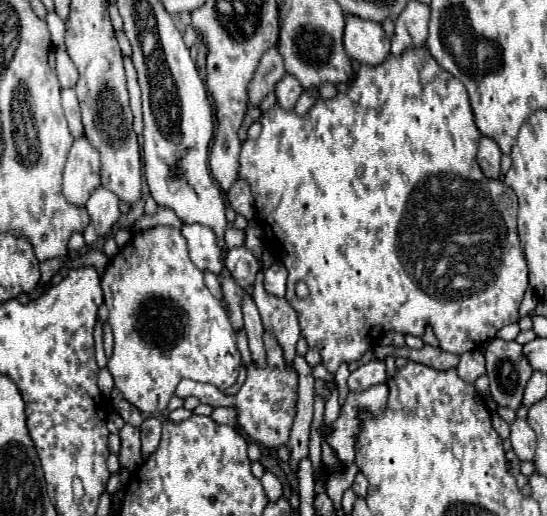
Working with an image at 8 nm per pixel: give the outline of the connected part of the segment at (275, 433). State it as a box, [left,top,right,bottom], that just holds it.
[176,333,296,447]

